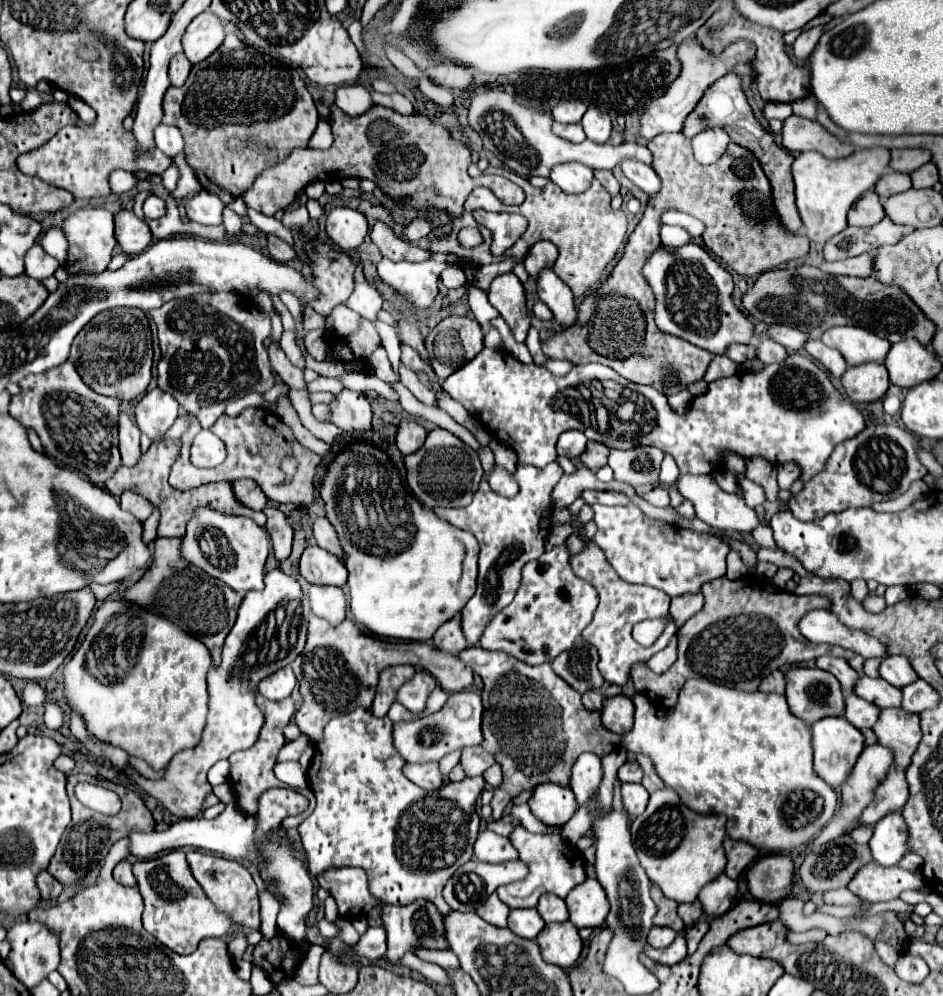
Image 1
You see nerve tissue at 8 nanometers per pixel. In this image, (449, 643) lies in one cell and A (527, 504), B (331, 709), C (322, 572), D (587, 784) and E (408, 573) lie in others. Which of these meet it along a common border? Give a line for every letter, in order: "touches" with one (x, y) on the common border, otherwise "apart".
A: touches (462, 631)
B: touches (445, 651)
C: apart
D: apart
E: touches (443, 623)

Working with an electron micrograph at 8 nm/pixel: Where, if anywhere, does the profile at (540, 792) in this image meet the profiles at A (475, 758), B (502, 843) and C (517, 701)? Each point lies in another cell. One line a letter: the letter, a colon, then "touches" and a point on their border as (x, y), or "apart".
A: apart
B: apart
C: touches (552, 782)

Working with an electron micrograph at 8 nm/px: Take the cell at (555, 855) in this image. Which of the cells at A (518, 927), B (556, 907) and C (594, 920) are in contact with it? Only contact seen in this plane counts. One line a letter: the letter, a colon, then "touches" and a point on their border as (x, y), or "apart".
A: touches (523, 907)
B: touches (549, 893)
C: touches (575, 887)

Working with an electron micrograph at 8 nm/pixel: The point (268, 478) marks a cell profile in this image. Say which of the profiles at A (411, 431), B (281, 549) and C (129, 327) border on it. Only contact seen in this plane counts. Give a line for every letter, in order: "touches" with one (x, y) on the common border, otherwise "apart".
A: apart
B: touches (275, 504)
C: apart

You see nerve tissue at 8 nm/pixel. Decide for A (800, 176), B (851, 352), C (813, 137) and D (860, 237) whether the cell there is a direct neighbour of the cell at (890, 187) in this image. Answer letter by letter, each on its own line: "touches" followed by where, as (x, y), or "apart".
A: touches (880, 178)
B: apart
C: apart
D: apart

